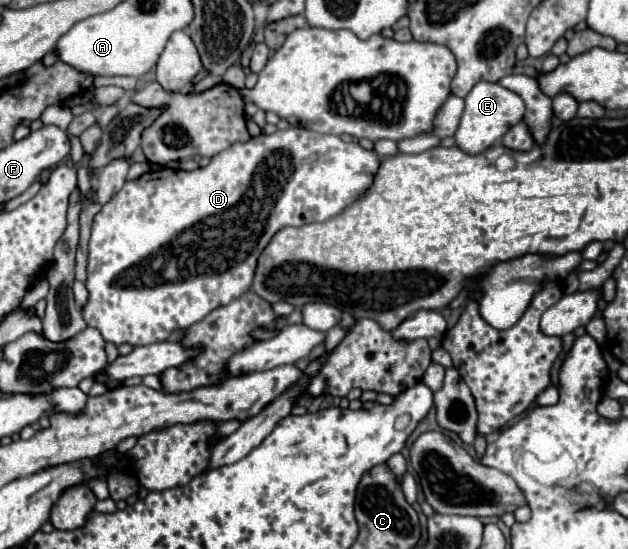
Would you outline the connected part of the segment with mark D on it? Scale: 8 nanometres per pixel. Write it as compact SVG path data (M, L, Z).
M291 126L285 130L277 130L275 134L261 134L257 138L251 138L249 142L237 142L231 148L217 154L215 158L211 158L211 162L205 168L197 168L193 172L157 168L157 170L149 170L137 180L125 182L123 188L107 204L103 204L101 212L97 212L93 218L91 240L89 240L89 260L87 260L87 282L85 282L89 298L87 298L87 304L83 306L85 322L97 328L101 336L105 338L105 342L113 342L115 346L121 346L121 344L145 346L145 344L167 340L173 330L187 330L191 324L201 322L211 310L227 306L231 300L239 298L251 288L257 258L281 228L285 226L297 228L311 222L325 222L341 214L347 206L351 206L355 200L363 198L369 192L373 178L379 170L379 164L381 164L381 158L377 156L377 152L365 150L357 142L343 142L339 136L319 134L313 130Z

